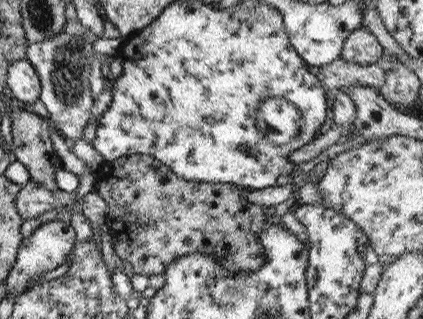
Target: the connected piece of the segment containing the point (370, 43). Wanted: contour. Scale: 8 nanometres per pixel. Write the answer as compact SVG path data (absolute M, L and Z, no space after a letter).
M361 25L342 42L340 57L348 62L362 66L376 62L381 56L381 45Z

